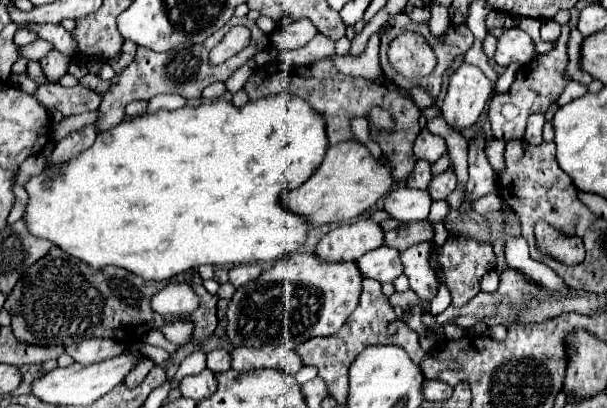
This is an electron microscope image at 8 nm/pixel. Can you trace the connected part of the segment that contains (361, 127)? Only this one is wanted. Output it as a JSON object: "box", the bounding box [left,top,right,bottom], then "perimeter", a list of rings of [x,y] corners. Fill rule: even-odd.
{"box":[351,118,382,157],"perimeter":[[[353,118],[351,120],[351,129],[354,136],[357,139],[360,139],[367,147],[372,151],[372,155],[374,157],[381,157],[382,151],[379,145],[370,138],[369,130],[368,130],[368,123],[364,118]]]}

